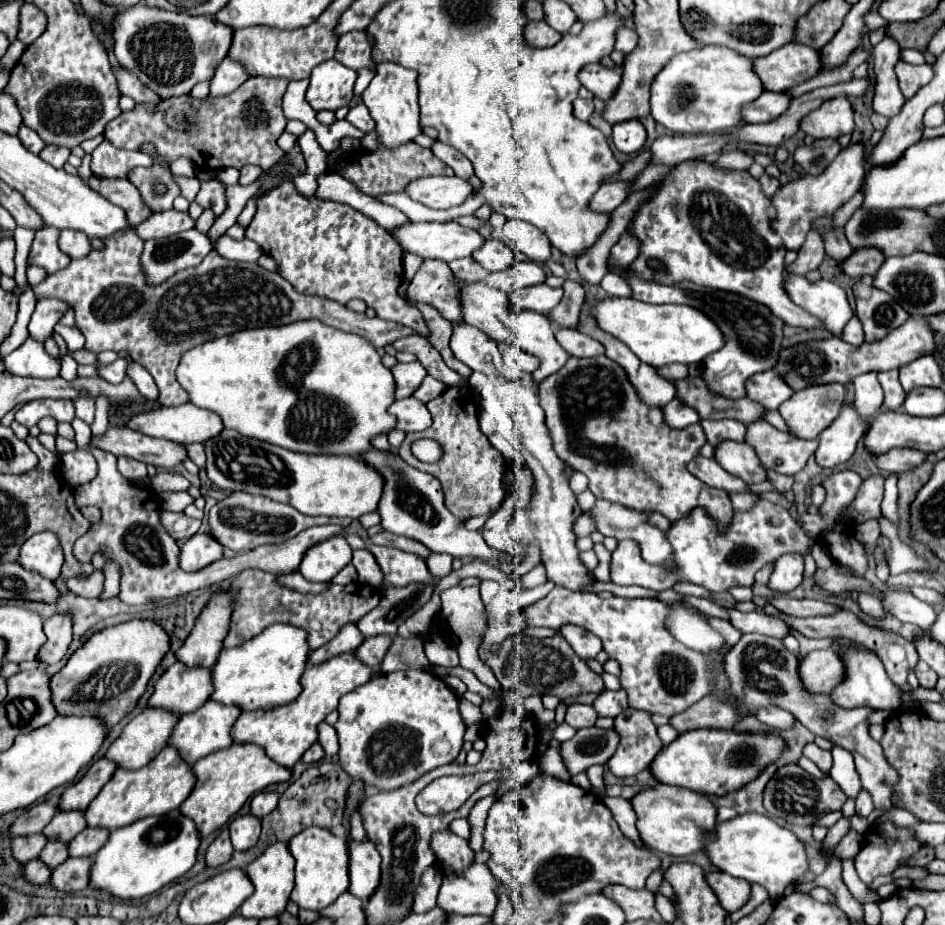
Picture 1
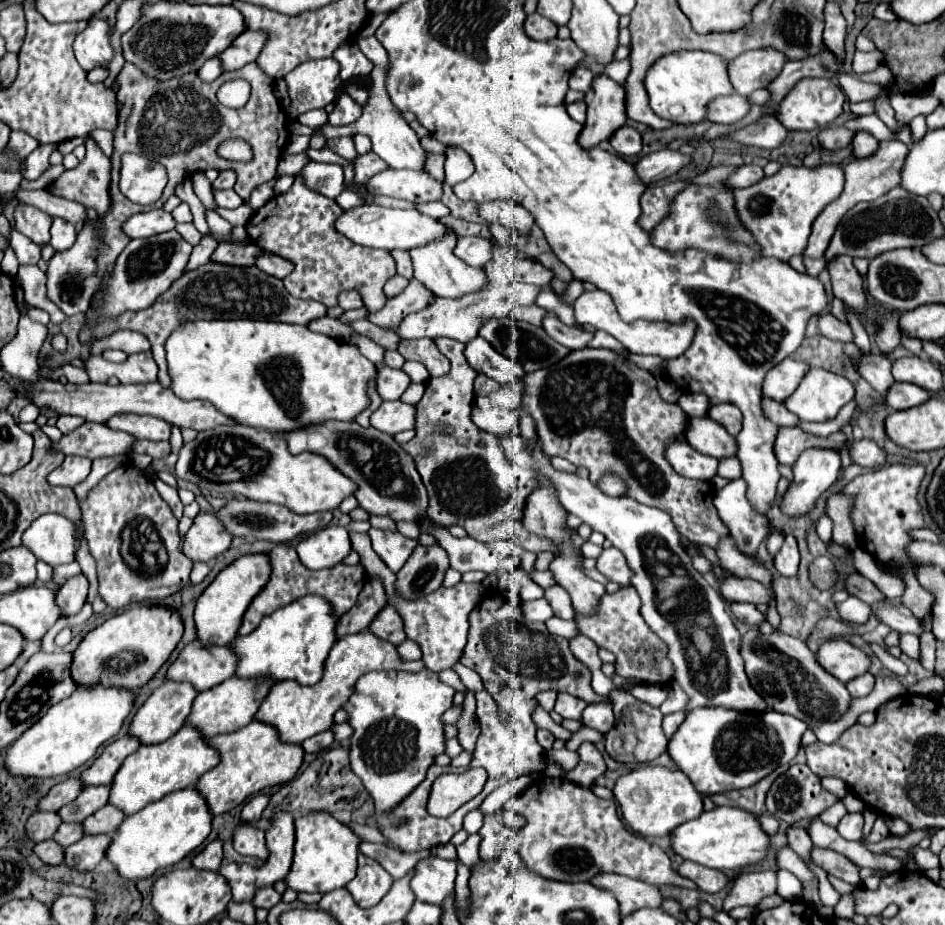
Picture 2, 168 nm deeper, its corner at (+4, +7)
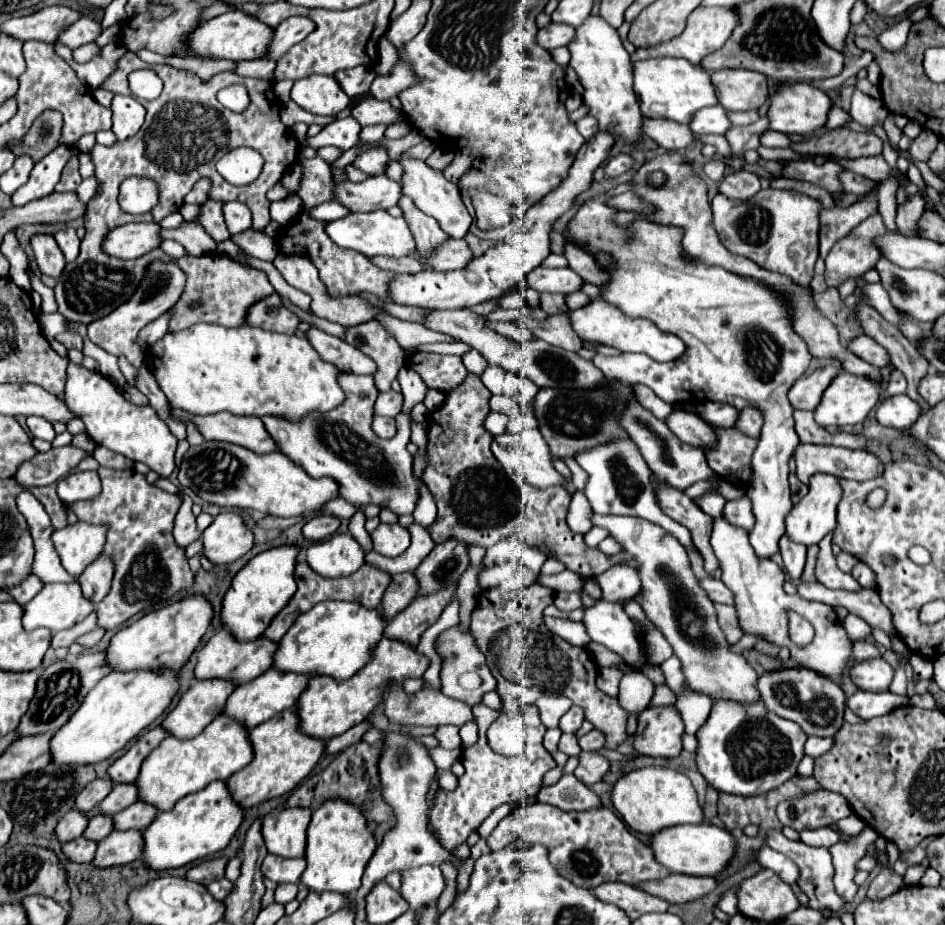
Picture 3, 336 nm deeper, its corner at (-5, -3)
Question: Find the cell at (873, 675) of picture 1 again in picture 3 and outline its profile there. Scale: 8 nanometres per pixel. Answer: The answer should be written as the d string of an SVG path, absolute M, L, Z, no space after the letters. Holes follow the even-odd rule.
M857 691L853 697L849 697L847 707L861 719L869 721L873 717L887 715L889 711L907 705L909 699L905 695L895 695L895 693L871 693L871 691Z

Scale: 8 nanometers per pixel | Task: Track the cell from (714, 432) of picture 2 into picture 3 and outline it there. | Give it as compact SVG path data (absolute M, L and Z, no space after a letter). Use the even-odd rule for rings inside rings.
M671 411L665 419L667 427L683 441L693 443L695 447L705 447L705 443L713 443L713 429L699 415L689 411Z

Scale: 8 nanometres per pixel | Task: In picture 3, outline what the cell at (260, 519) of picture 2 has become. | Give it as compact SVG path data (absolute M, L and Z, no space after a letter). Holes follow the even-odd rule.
M317 515L313 517L305 527L303 527L303 535L307 541L321 541L331 537L335 531L339 529L339 519L333 515Z

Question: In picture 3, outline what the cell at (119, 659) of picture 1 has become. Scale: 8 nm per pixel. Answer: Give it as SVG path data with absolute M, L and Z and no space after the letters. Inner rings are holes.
M189 595L177 603L171 603L159 611L151 611L137 619L135 623L123 627L107 649L109 663L115 671L125 669L181 669L191 653L197 649L201 637L207 633L213 619L213 607L203 595Z

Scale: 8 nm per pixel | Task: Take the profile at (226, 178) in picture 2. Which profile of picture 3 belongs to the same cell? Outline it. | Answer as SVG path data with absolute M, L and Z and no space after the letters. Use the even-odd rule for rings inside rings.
M205 201L201 207L199 207L199 215L193 219L195 223L199 223L209 235L215 235L213 241L215 243L221 243L221 241L227 241L231 239L227 227L225 227L225 221L223 221L223 215L221 215L221 207L223 203L221 201Z

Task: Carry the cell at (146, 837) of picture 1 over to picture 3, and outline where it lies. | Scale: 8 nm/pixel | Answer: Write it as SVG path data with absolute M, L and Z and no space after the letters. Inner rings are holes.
M213 781L205 789L185 795L171 811L159 811L157 819L145 829L143 859L153 871L175 869L197 859L205 859L225 849L243 823L245 809L235 803L227 781Z

